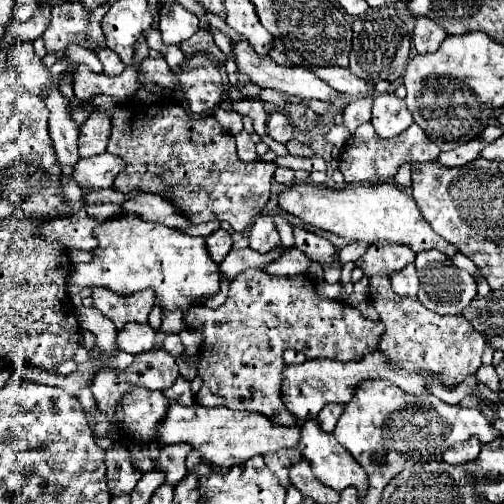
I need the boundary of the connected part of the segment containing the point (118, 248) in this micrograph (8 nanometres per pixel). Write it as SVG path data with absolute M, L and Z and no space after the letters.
M121 214L95 228L99 246L89 264L73 264L67 278L67 293L79 294L81 288L105 286L119 296L131 296L145 288L155 292L155 306L161 310L187 312L191 304L215 296L219 292L219 266L207 252L203 236L189 236L187 232L149 222L137 214Z

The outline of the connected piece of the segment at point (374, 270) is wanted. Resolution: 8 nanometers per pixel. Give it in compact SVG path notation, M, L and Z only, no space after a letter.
M375 242L355 262L365 276L391 276L415 260L415 252L395 242Z

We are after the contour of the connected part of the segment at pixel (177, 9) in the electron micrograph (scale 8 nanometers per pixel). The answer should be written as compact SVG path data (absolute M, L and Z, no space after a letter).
M177 2L163 4L159 10L159 30L163 34L163 42L181 44L199 30L199 18L181 8Z

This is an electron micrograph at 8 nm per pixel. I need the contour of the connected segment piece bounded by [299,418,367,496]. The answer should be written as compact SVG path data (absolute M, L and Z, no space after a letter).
M305 418L299 428L301 428L299 450L301 450L303 458L311 464L315 476L323 484L327 484L335 490L345 490L347 486L355 486L359 490L359 494L363 496L363 492L367 490L367 474L363 474L363 468L357 464L357 460L349 452L345 452L343 446L339 446L333 432L323 432L317 418Z

